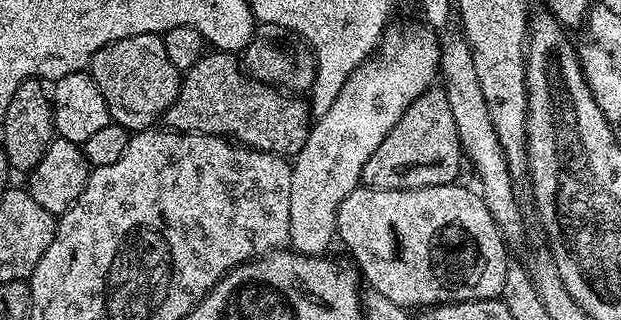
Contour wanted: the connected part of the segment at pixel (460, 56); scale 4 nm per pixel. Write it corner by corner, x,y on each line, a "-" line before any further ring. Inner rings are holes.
454,27
446,31
441,37
441,55
439,73
443,90
451,105
452,116
455,118
456,131
459,133
460,143
464,154
469,157
477,171
479,179
479,194
487,209
492,213
496,227
500,229
508,246
519,245
525,235
523,213
515,195
515,180
507,165
506,155
503,153
502,142
491,121
490,110
484,100
483,89
480,88
479,77
476,76
474,55
470,45
464,39
464,32

